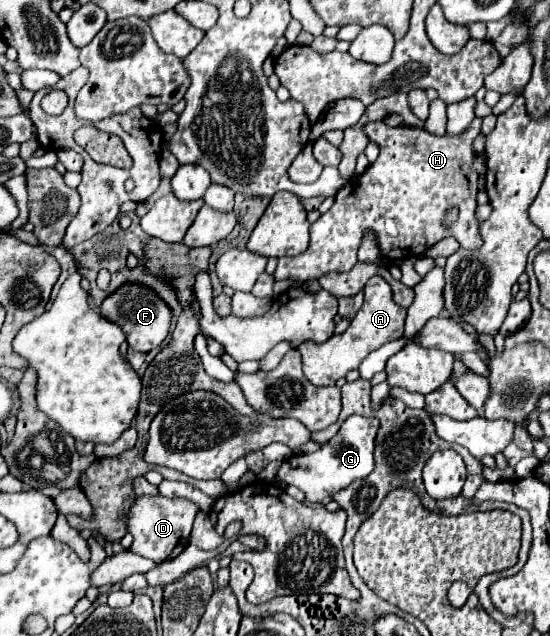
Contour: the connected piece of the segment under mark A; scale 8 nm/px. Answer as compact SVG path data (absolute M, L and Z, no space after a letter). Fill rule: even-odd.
M373 276L365 286L363 306L359 308L353 322L343 334L331 336L323 344L315 344L315 342L301 344L299 352L303 356L303 374L315 386L333 386L349 370L355 370L373 350L403 336L405 312L407 312L405 308L399 308L395 300L391 300L391 286L381 276Z

